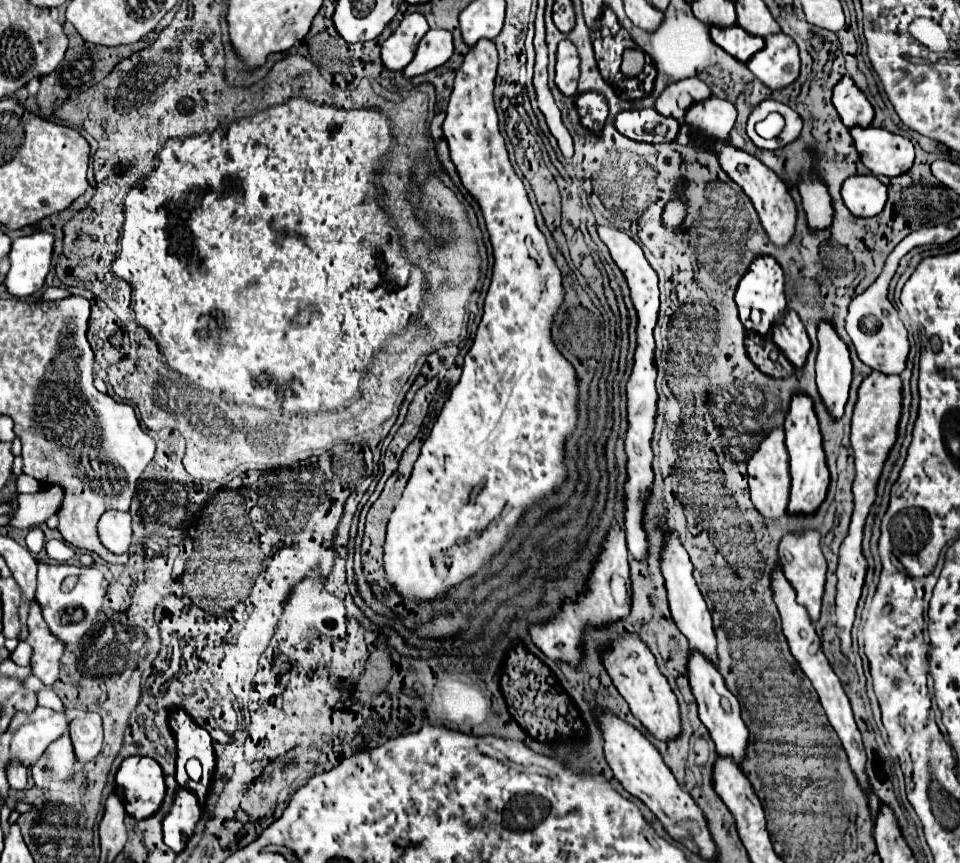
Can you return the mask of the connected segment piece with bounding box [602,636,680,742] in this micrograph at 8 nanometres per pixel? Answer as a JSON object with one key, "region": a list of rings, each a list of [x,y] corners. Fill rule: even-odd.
{"region":[[[634,636],[616,638],[602,650],[602,664],[610,674],[616,690],[628,702],[632,714],[644,724],[644,728],[652,736],[668,742],[670,738],[676,738],[680,734],[680,712],[678,712],[676,696],[670,690],[668,680],[658,670],[656,658],[646,646],[646,642]]]}

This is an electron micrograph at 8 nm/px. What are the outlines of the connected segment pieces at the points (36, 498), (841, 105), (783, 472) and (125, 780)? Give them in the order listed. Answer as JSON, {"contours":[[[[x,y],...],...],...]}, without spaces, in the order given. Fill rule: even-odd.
{"contours":[[[[50,486],[34,494],[20,494],[18,510],[12,516],[12,526],[20,530],[28,530],[44,524],[60,508],[62,498],[64,494],[60,486]]],[[[844,76],[836,88],[834,88],[834,98],[832,104],[844,122],[846,128],[868,128],[874,118],[874,108],[866,100],[866,96],[860,92],[860,88],[854,84],[850,76]]],[[[780,426],[772,428],[770,434],[762,440],[754,456],[748,460],[748,480],[752,502],[764,518],[780,518],[786,512],[790,498],[790,466],[788,452],[784,444],[784,430]]],[[[128,756],[120,764],[114,782],[124,790],[124,810],[138,820],[152,816],[166,794],[162,768],[148,756]]]]}

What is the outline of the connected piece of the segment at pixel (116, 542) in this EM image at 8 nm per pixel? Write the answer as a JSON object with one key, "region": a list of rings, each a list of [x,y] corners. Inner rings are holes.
{"region":[[[108,510],[98,522],[98,538],[114,554],[128,552],[128,546],[132,542],[132,522],[128,512],[120,510]]]}

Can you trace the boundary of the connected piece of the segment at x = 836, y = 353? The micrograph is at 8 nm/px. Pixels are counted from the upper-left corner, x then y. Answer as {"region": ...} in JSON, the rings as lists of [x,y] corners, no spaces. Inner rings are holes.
{"region":[[[820,320],[818,322],[818,354],[816,354],[816,384],[826,408],[836,418],[844,414],[850,382],[852,382],[852,362],[850,362],[848,346],[828,320]]]}

